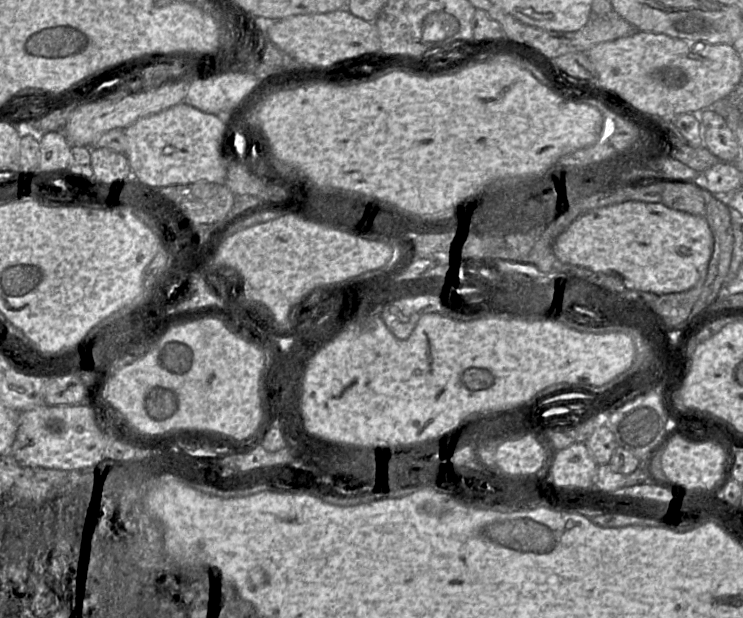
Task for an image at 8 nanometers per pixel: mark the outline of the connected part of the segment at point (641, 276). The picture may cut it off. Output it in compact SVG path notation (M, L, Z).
M625 201L581 215L555 239L553 253L564 264L618 276L634 291L668 294L687 291L706 275L713 246L714 236L704 217L671 209L661 203Z

